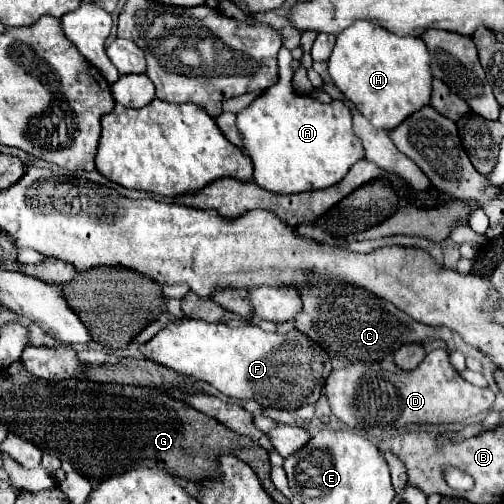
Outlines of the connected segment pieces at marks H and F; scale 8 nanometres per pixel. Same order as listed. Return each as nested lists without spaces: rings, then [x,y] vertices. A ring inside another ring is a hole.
[[[355,21],[337,35],[327,63],[333,83],[375,127],[393,129],[409,113],[415,113],[421,105],[429,105],[431,57],[421,37],[399,37],[369,21]]]
[[[189,317],[175,319],[159,335],[155,335],[151,341],[141,345],[141,353],[145,359],[165,365],[181,375],[209,383],[223,395],[229,395],[235,399],[255,399],[263,407],[285,409],[289,413],[297,411],[303,405],[315,403],[321,397],[325,381],[331,373],[331,359],[327,357],[327,352],[323,351],[315,341],[305,337],[301,331],[293,329],[285,335],[267,333],[251,323],[241,327],[229,327],[223,323],[207,323],[201,319],[189,319]]]

